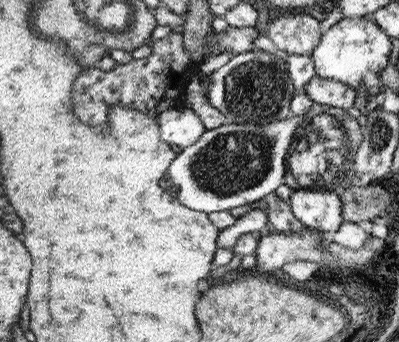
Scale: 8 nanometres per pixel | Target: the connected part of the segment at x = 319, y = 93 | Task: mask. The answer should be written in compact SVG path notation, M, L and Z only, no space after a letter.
M317 74L305 86L303 92L315 103L326 104L330 107L341 107L346 111L355 106L355 98L358 94L356 89L343 82L323 78Z

